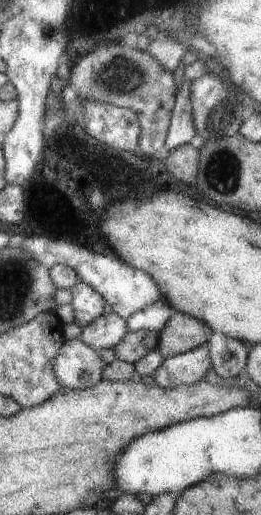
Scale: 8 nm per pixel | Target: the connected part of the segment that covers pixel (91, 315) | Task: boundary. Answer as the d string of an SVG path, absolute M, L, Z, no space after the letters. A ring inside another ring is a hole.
M78 281L74 286L69 289L71 294L70 306L73 308L73 322L78 326L83 327L89 322L92 322L97 316L104 313L104 301L101 296L95 291L95 289L90 288L85 282Z

